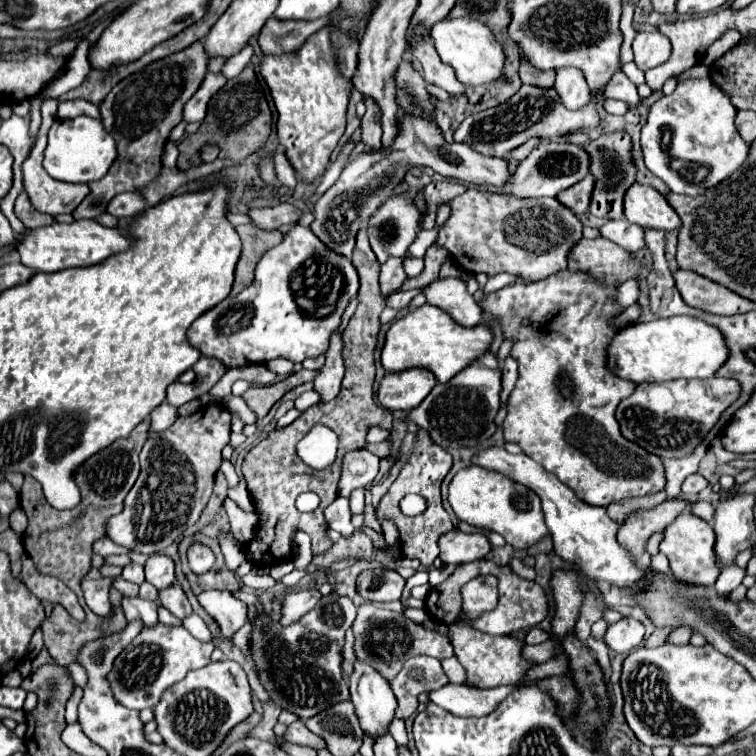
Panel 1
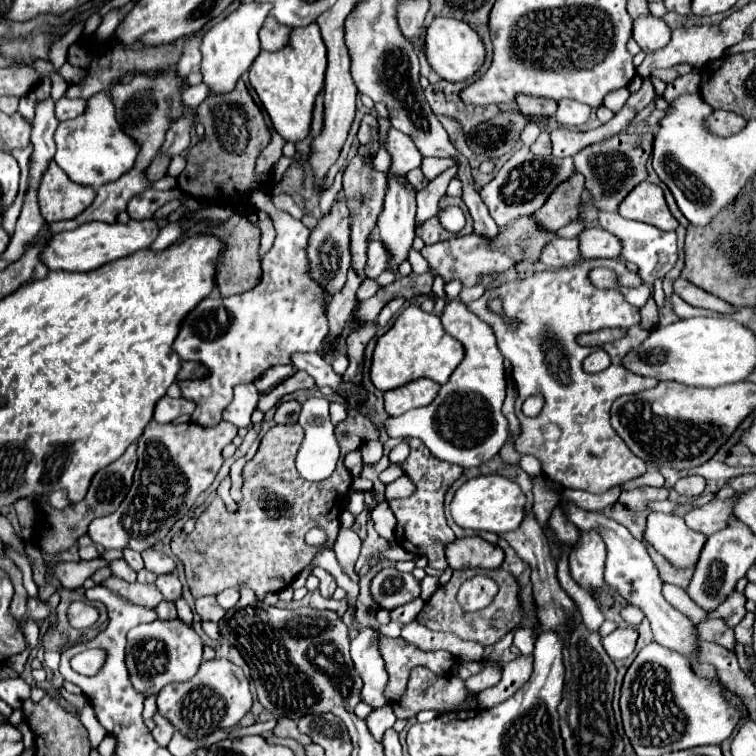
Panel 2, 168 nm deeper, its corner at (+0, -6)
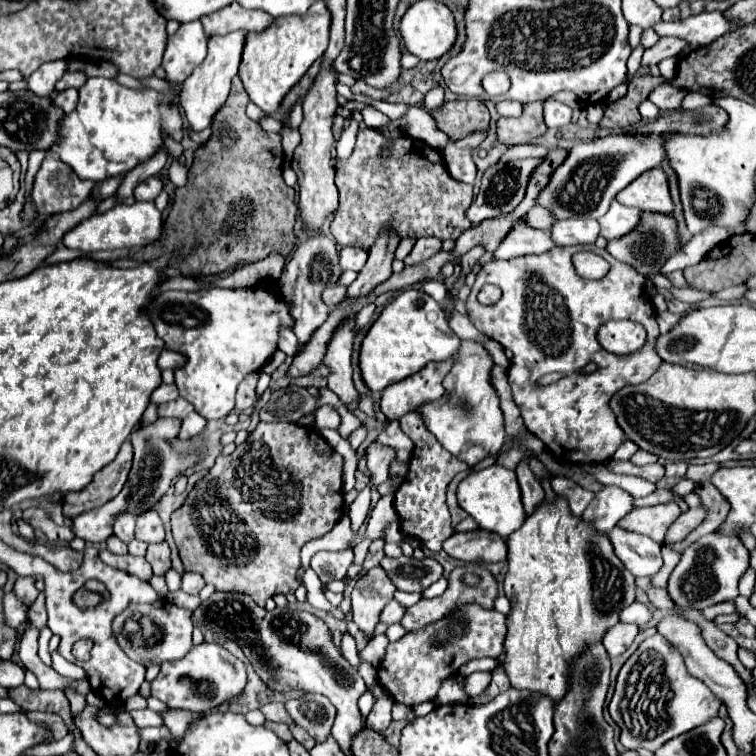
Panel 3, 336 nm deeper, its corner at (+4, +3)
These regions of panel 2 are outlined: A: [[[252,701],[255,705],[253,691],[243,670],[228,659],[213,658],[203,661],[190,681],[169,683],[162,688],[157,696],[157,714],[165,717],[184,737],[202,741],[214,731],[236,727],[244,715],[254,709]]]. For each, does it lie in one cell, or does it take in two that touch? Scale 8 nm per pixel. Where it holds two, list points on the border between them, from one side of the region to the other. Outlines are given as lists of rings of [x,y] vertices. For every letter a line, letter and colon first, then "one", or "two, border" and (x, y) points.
A: one

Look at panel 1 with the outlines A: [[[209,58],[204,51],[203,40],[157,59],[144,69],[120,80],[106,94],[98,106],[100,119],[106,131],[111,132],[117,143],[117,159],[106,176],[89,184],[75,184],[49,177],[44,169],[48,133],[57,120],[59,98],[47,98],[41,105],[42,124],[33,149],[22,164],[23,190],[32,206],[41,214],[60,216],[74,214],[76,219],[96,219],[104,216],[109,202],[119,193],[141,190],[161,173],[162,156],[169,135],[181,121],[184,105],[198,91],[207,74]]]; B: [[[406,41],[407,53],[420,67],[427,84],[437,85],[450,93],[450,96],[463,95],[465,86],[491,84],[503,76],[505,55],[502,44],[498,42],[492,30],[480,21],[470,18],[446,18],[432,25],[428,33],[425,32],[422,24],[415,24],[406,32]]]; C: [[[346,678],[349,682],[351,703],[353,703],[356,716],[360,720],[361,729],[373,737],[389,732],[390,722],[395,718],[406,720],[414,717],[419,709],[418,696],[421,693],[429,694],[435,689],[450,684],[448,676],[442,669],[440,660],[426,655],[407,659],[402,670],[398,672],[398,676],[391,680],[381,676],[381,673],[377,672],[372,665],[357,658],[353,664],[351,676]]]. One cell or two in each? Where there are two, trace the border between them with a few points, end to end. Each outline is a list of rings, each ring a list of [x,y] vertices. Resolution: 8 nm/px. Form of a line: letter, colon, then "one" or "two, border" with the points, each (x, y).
A: two, border (89, 184), (89, 192), (75, 207), (74, 213)
B: two, border (428, 33), (439, 58), (453, 70), (456, 78), (464, 86)
C: two, border (391, 680), (390, 686), (396, 700), (395, 717)

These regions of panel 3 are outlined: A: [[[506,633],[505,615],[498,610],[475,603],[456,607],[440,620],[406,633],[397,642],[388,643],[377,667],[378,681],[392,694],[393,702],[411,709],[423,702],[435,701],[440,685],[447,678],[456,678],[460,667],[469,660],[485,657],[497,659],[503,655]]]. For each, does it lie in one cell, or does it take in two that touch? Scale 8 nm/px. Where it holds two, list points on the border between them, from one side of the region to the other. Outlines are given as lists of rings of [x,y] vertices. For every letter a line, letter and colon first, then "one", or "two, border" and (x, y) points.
A: one

